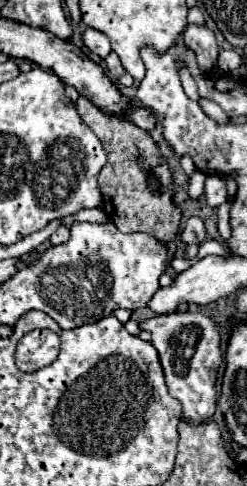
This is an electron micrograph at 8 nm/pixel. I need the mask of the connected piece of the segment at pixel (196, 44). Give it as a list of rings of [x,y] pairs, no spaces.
[[[187,25],[183,33],[183,43],[197,55],[197,63],[203,71],[211,71],[217,65],[219,47],[215,43],[215,35],[209,27]]]

